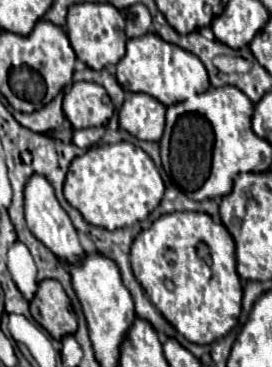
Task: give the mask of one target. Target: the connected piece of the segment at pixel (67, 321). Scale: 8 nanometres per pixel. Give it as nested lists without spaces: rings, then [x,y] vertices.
[[[45,279],[31,301],[31,317],[49,331],[53,339],[63,339],[77,331],[77,319],[71,301],[55,279]]]

